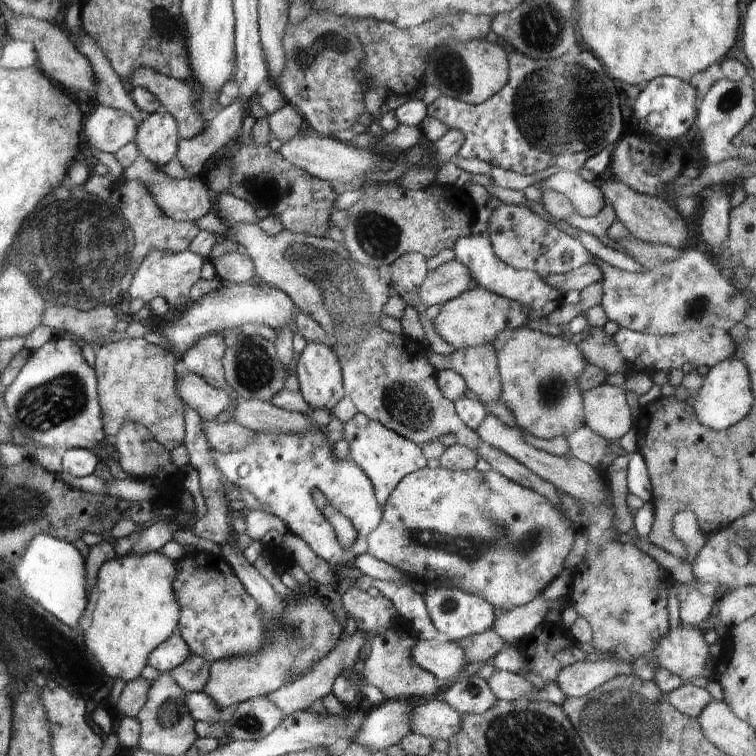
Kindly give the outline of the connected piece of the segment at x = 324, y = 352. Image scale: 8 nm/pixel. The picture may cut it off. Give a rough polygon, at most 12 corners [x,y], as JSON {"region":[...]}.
{"region":[[308,343],[293,369],[309,404],[332,410],[346,396],[337,354]]}

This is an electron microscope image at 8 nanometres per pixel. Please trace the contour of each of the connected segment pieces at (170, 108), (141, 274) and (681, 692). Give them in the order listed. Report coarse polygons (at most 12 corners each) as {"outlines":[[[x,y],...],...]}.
{"outlines":[[[150,67],[128,77],[149,90],[177,124],[177,138],[206,127],[192,84]],[[189,248],[151,250],[127,296],[190,302],[205,260]],[[683,682],[667,694],[683,715],[696,717],[712,700],[710,693]]]}

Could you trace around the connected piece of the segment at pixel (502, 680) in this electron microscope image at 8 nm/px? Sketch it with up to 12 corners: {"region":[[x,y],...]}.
{"region":[[497,670],[488,686],[498,699],[542,700],[520,673]]}

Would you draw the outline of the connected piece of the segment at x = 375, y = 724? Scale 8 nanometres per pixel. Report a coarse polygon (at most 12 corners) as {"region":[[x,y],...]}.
{"region":[[387,699],[351,742],[374,750],[411,733],[409,701]]}

